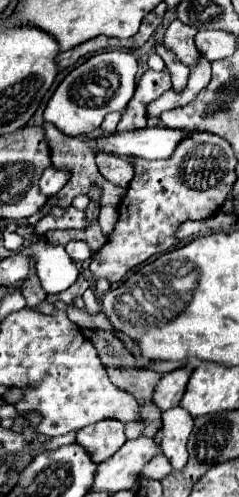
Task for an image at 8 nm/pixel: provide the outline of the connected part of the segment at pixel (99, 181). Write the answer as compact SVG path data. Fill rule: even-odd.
M45 122L43 128L45 128L47 142L49 142L49 146L51 146L51 154L53 154L53 164L55 164L55 168L61 168L61 170L69 172L67 184L65 184L65 186L61 188L61 192L57 194L57 196L59 196L59 206L61 206L61 208L71 206L71 202L73 202L75 196L87 194L87 192L91 192L91 188L95 186L95 188L99 188L102 192L100 206L111 205L118 208L125 196L126 190L117 188L115 184L107 182L107 180L99 174L99 168L97 168L97 164L95 164L95 148L93 148L93 144L89 144L89 142L85 142L85 140L79 140L79 138L67 138L67 134L59 132L59 128L55 128L55 126L49 124L49 122Z

